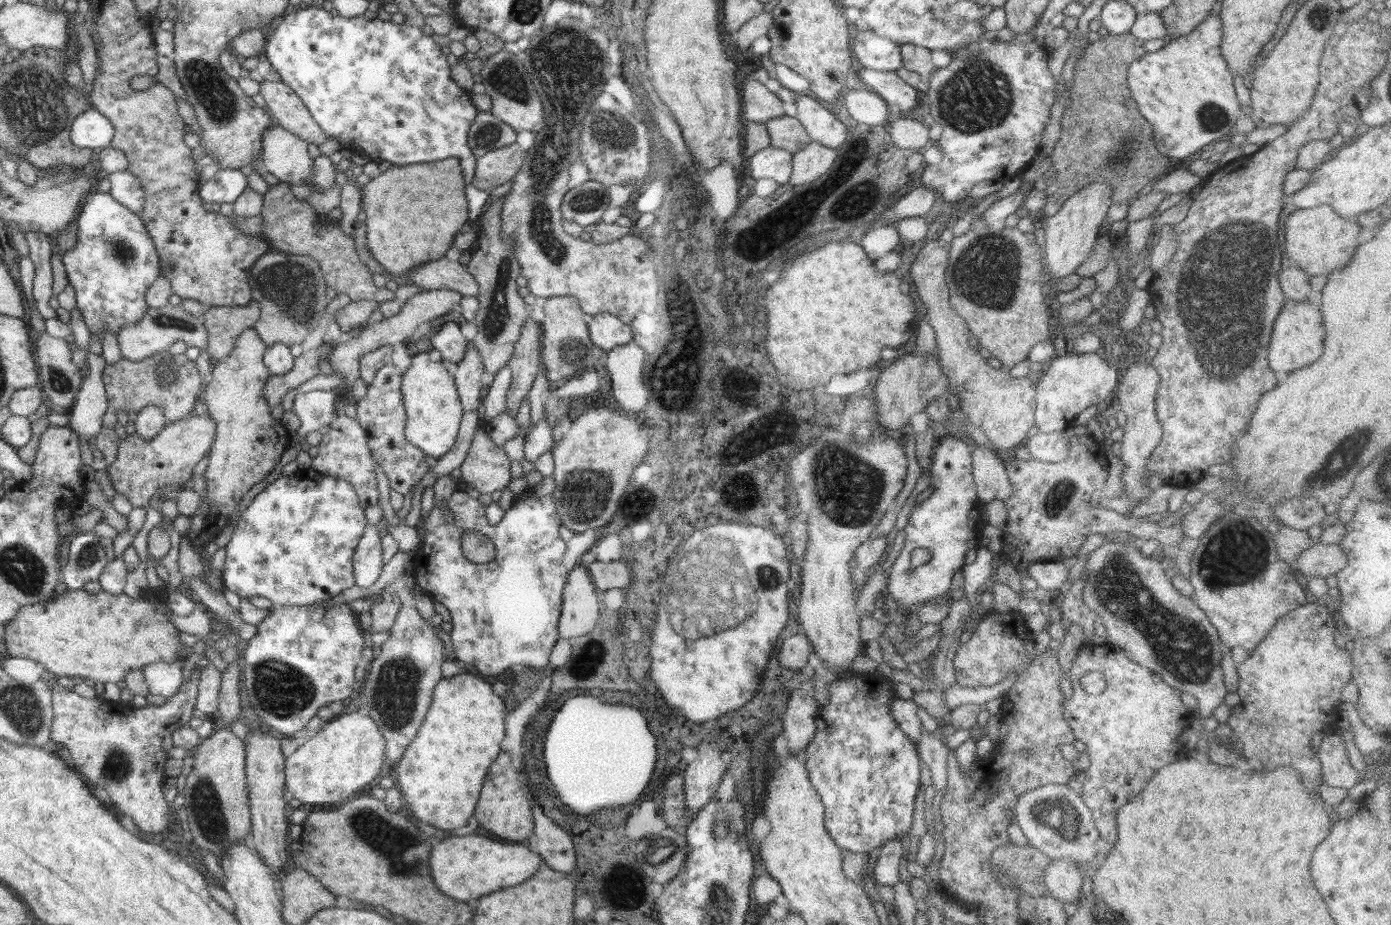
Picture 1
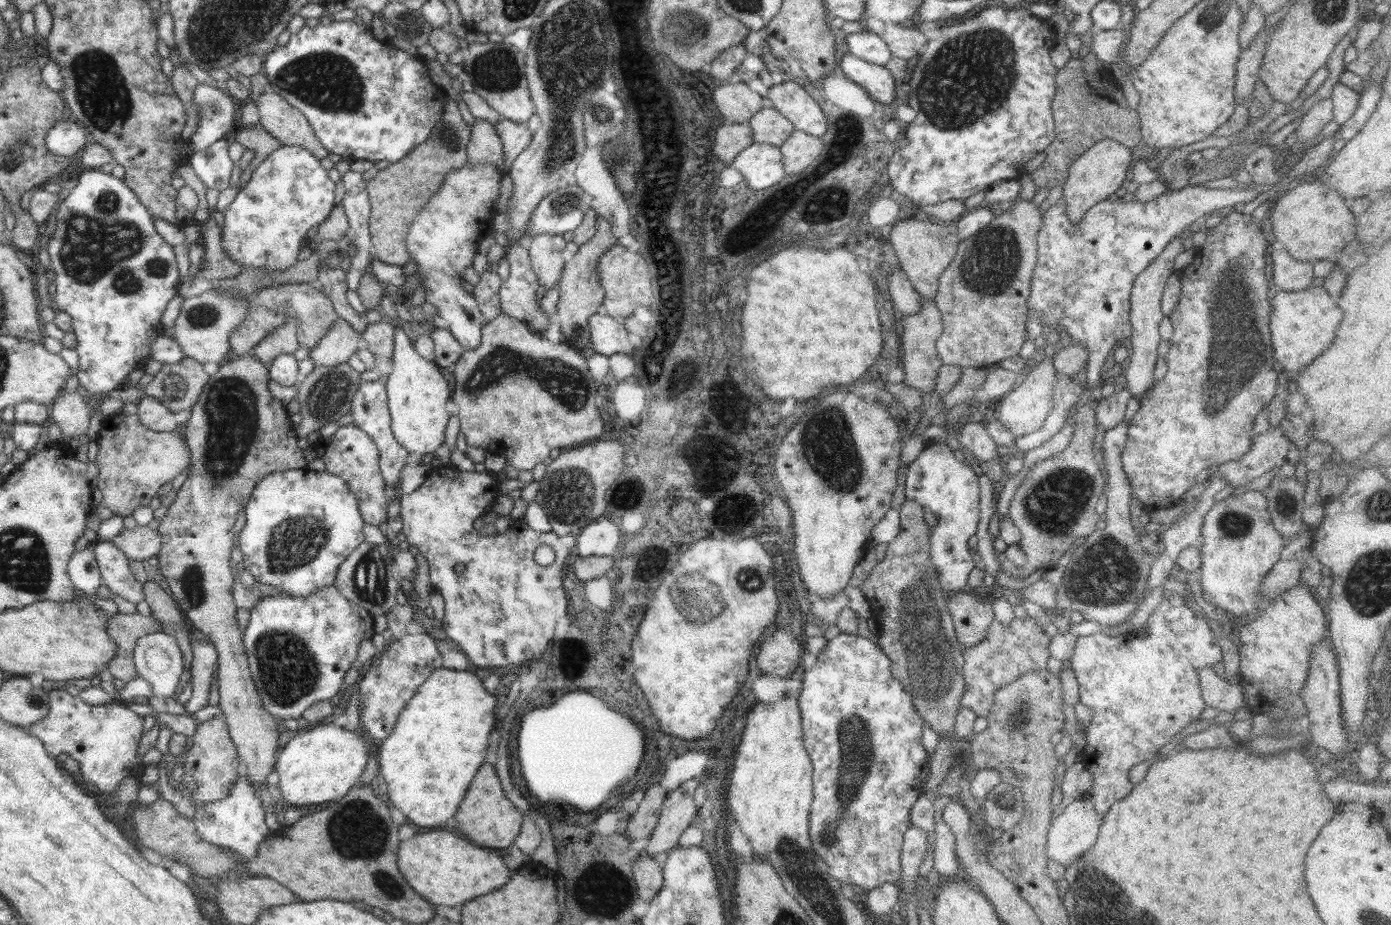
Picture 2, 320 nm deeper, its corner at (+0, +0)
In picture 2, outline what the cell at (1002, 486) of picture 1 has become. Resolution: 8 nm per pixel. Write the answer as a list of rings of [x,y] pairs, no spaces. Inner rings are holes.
[[[979,418],[963,420],[961,431],[957,436],[962,448],[971,451],[979,464],[998,460],[998,445],[989,437]]]

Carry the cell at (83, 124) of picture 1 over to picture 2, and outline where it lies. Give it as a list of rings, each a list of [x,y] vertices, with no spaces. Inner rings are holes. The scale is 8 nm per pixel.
[[[73,119],[58,121],[46,135],[46,148],[56,155],[77,157],[86,144],[90,142],[90,136]]]

